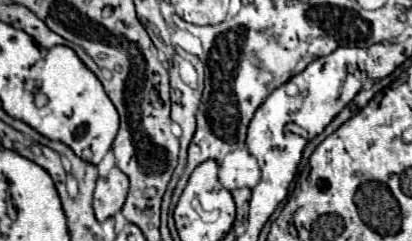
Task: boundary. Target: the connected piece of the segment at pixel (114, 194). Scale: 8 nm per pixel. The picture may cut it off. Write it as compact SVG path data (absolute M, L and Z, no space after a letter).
M114 168L106 178L98 178L98 186L94 190L94 212L98 222L118 214L124 206L128 194L128 176Z

